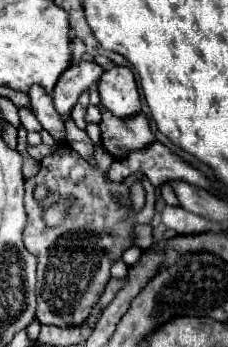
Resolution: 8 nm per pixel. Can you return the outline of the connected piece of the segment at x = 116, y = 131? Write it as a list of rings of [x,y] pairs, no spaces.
[[[104,106],[98,108],[102,114],[102,144],[114,158],[124,158],[130,150],[144,148],[146,144],[154,142],[154,134],[142,112],[132,118],[118,118],[112,116]]]

